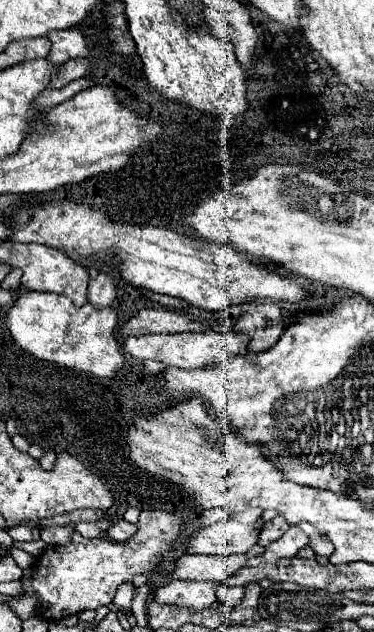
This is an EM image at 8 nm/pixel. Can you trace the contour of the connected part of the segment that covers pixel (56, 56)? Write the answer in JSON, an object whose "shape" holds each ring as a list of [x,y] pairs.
{"shape":[[[65,29],[57,33],[49,33],[49,39],[53,43],[53,49],[49,53],[49,61],[53,63],[65,63],[67,59],[75,57],[87,57],[91,53],[89,39],[83,31],[79,29]]]}

